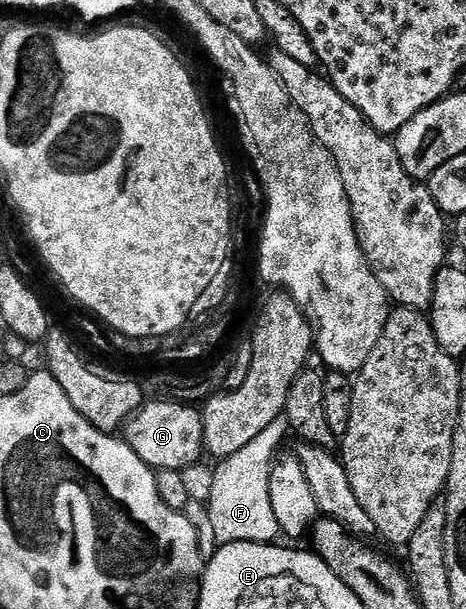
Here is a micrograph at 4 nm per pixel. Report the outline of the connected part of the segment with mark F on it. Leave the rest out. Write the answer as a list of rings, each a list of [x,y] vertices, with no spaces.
[[[283,413],[274,419],[265,430],[246,443],[242,451],[223,458],[213,472],[213,489],[206,502],[208,525],[217,546],[230,543],[254,543],[267,545],[281,536],[278,519],[270,507],[270,471],[277,460],[280,443],[289,436],[289,417]]]

